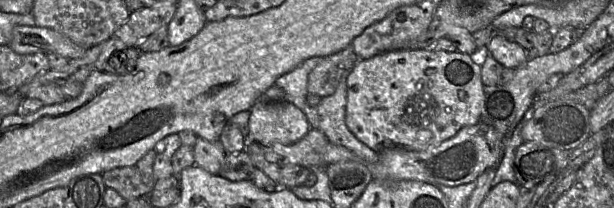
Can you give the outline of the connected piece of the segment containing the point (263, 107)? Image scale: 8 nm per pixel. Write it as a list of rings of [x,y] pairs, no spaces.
[[[257,100],[250,109],[249,135],[246,138],[261,145],[290,145],[302,139],[311,126],[291,101]]]

